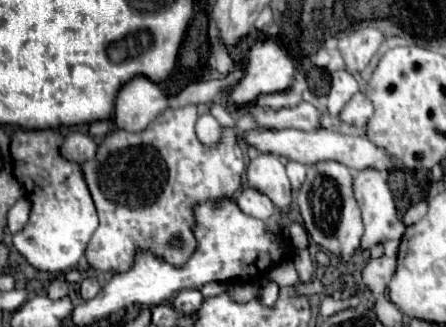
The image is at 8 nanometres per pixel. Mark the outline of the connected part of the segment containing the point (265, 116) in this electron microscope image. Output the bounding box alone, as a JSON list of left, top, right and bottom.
[245,103,319,131]

